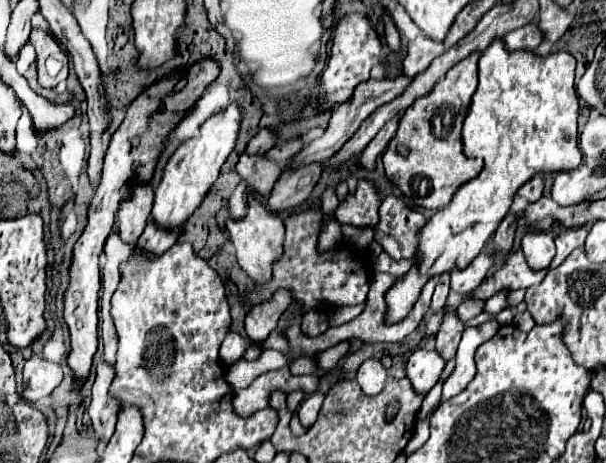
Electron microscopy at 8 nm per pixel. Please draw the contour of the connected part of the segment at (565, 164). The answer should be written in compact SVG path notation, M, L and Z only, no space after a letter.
M502 39L494 41L494 45L490 45L490 49L482 53L478 61L478 89L472 95L472 105L464 121L462 142L467 157L469 154L480 154L484 157L484 169L476 179L464 183L456 191L450 205L440 209L422 229L420 245L418 245L418 253L422 253L422 265L412 265L410 273L406 273L402 281L398 281L386 293L386 303L388 303L386 321L402 321L410 313L428 277L438 277L442 273L448 273L456 269L456 265L466 267L490 241L496 227L506 217L514 193L526 181L530 181L536 173L570 171L582 163L582 153L578 149L578 131L576 131L580 103L574 89L574 67L576 61L570 53L552 53L548 57L540 57L534 51L508 51Z

